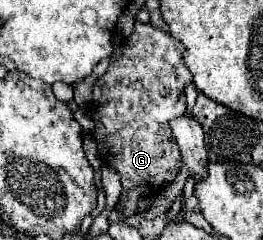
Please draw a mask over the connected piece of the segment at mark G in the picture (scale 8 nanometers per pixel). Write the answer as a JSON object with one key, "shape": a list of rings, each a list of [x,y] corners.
{"shape":[[[135,22],[133,34],[125,40],[123,54],[119,58],[111,58],[107,72],[95,82],[93,86],[93,100],[91,100],[91,114],[93,114],[93,138],[97,142],[99,154],[105,164],[113,164],[113,168],[121,174],[121,198],[117,202],[119,212],[129,218],[137,214],[137,202],[141,196],[155,194],[159,188],[171,184],[181,168],[179,148],[173,140],[173,132],[169,120],[179,118],[185,114],[185,86],[191,84],[191,72],[183,62],[183,44],[177,42],[171,34],[155,28],[153,24]]]}

